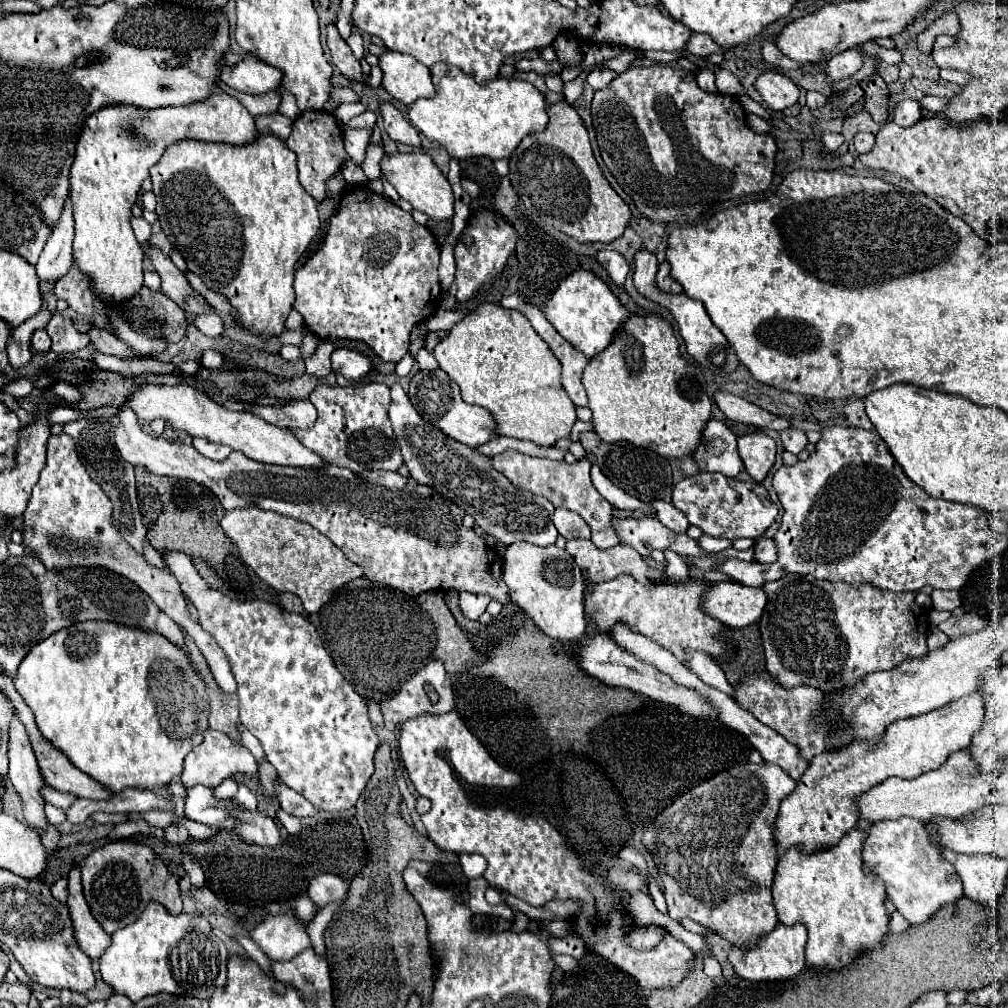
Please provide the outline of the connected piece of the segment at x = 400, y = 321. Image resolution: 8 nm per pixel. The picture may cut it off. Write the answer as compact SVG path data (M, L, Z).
M350 185L350 187L346 189L346 193L342 195L338 213L330 219L330 227L328 227L328 233L326 233L326 237L324 237L322 247L320 247L320 249L304 263L304 267L298 269L296 275L294 275L294 291L296 291L294 309L304 317L306 329L312 331L316 337L320 337L320 339L356 339L356 341L364 341L364 343L368 343L384 361L394 361L394 363L398 363L398 361L404 357L404 353L408 351L408 345L410 345L408 337L410 337L412 327L414 327L418 321L422 321L422 319L426 319L426 317L430 317L430 315L434 313L436 303L438 303L438 297L442 295L440 283L438 283L438 263L440 263L440 249L438 249L438 245L436 245L434 235L432 235L426 227L418 225L418 223L412 219L410 213L402 211L398 205L394 205L394 203L388 201L386 197L372 193L366 185Z

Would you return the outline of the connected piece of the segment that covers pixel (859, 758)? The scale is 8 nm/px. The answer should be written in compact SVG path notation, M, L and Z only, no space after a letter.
M974 691L930 713L888 725L886 737L882 737L878 745L862 745L862 741L856 741L838 753L822 753L822 757L814 757L794 793L780 805L776 821L776 841L780 853L796 843L802 843L808 853L836 845L844 833L856 827L858 813L854 813L854 805L850 805L850 797L854 797L854 793L864 793L870 785L878 785L888 777L914 779L938 769L948 755L972 743L972 737L982 723L984 697L980 691Z

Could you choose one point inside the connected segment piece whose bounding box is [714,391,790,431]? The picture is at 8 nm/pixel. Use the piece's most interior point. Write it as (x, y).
(734, 407)

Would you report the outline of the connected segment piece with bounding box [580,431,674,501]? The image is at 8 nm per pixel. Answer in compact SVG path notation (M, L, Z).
M590 431L590 433L580 433L580 443L586 451L594 453L598 457L598 465L602 469L602 473L620 489L624 489L626 493L630 493L632 497L640 499L640 501L652 501L652 499L662 499L662 501L670 501L672 497L672 469L666 457L656 455L650 449L642 449L636 447L632 443L620 441L620 443L602 443L602 439Z

